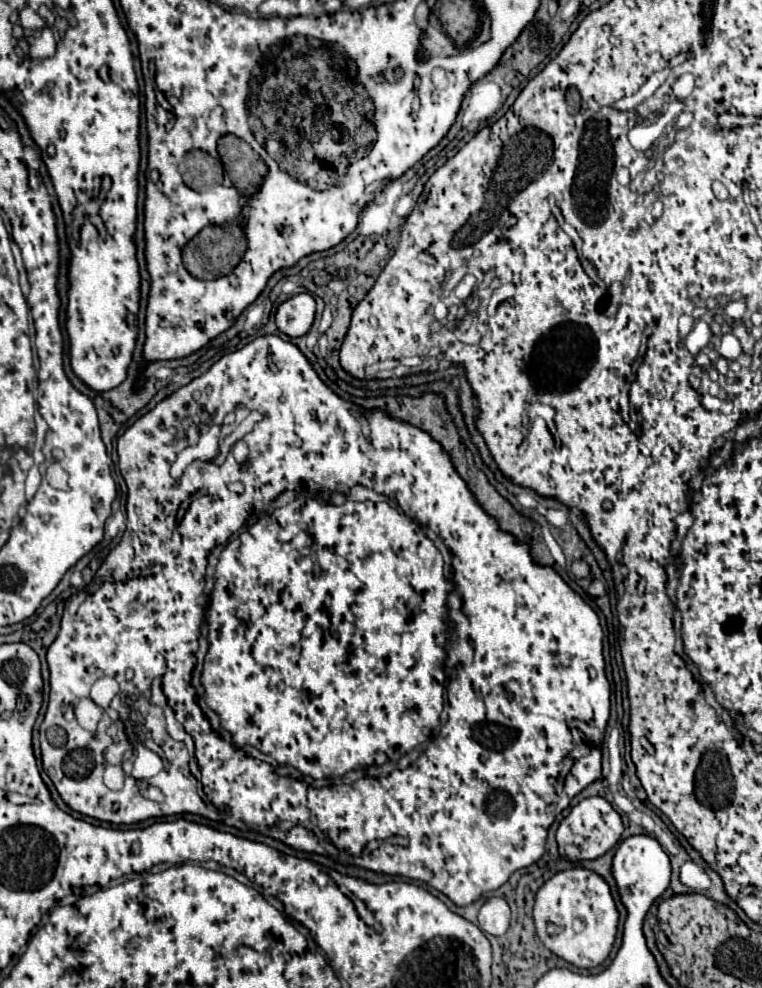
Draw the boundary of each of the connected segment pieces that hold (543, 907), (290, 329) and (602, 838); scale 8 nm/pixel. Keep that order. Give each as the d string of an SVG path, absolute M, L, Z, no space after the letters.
M570 868L552 876L536 894L534 924L542 944L576 968L596 968L614 944L618 910L608 884L592 870Z
M302 292L298 296L292 296L286 302L282 302L276 310L278 330L288 334L290 338L304 336L314 322L314 314L316 314L316 302L312 294Z
M600 796L586 798L578 802L570 814L560 822L556 830L556 842L558 842L558 854L564 860L578 862L578 860L594 860L598 856L604 856L612 846L618 844L622 836L622 820L618 812Z

